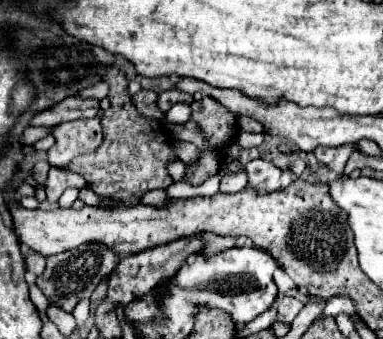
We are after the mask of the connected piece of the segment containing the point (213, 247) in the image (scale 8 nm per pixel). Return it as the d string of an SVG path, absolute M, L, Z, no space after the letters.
M200 234L200 240L204 244L204 248L198 252L202 256L210 256L210 254L218 254L224 252L228 248L242 247L248 244L246 236L238 236L238 238L230 238L230 236L218 236L218 234Z

